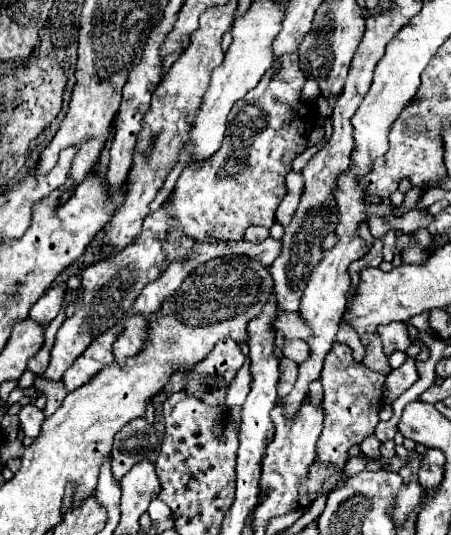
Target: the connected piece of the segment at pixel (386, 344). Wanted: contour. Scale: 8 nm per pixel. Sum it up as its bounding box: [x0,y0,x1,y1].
[377,321,411,357]

